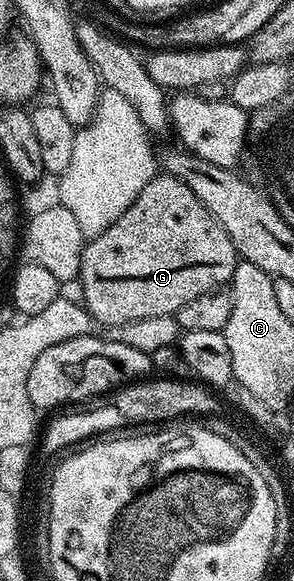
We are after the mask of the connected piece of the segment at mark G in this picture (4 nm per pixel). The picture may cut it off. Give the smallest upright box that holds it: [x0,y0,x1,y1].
[77,174,237,326]

